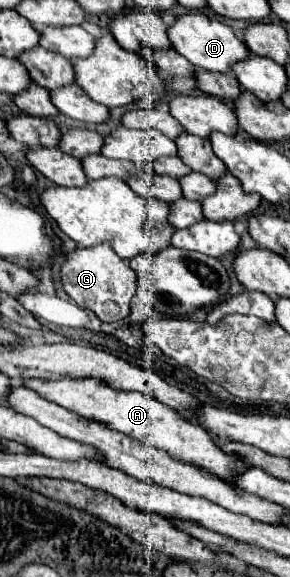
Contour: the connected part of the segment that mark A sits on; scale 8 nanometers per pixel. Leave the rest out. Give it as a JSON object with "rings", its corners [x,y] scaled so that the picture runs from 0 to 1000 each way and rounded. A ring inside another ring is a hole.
{"rings":[[[100,653],[100,657],[79,657],[72,664],[93,674],[128,678],[141,688],[224,705],[245,716],[266,716],[272,723],[286,723],[300,730],[362,733],[376,744],[417,747],[438,757],[452,757],[493,771],[528,771],[528,775],[583,785],[597,795],[686,806],[693,813],[714,813],[721,820],[748,823],[755,830],[790,834],[810,820],[824,820],[824,813],[852,809],[852,806],[838,806],[838,799],[824,799],[824,792],[797,792],[797,789],[769,785],[728,764],[728,757],[714,757],[714,750],[700,750],[700,744],[686,744],[686,737],[631,730],[631,723],[617,723],[590,705],[521,692],[500,681],[397,674],[334,653],[197,657],[197,660]]]}

